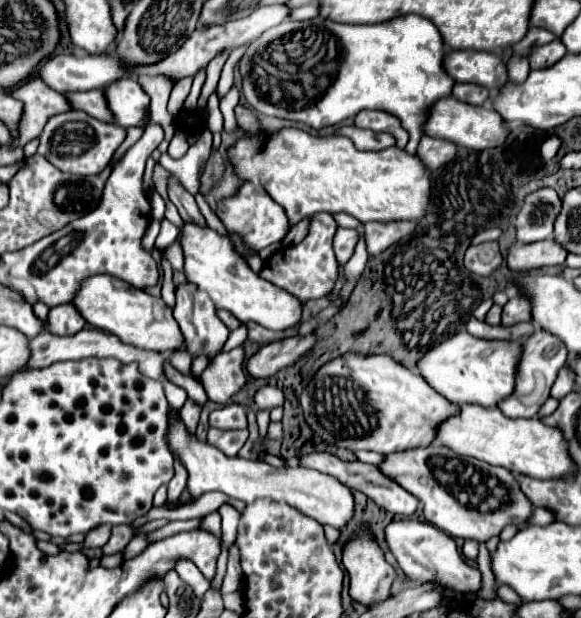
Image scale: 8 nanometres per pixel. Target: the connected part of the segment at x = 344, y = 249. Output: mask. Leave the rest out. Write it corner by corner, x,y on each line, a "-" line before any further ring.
343,227
337,229
335,239
333,239
333,251
335,251
335,257
337,257
339,265
345,265
349,261
349,257
353,255
357,239
359,239
357,229
343,229

